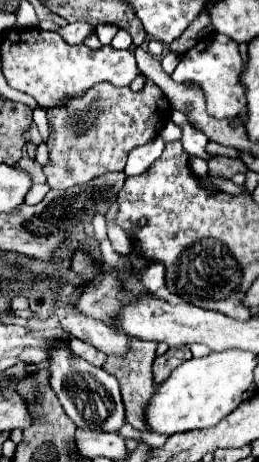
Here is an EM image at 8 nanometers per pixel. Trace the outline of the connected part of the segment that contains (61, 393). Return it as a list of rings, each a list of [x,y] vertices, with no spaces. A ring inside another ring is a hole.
[[[60,345],[52,351],[50,357],[50,385],[58,395],[66,415],[74,421],[78,429],[118,433],[118,429],[126,423],[124,419],[124,401],[120,395],[120,385],[114,375],[106,373],[100,367],[86,363],[84,359],[72,355],[66,345]]]

